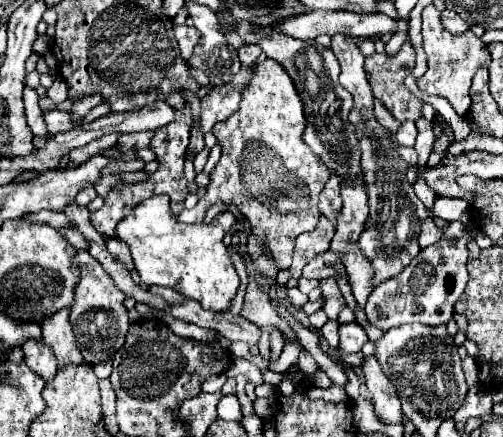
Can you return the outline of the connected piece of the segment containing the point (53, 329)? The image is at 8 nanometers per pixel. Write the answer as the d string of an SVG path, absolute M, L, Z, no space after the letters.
M63 307L61 311L43 319L43 323L41 323L43 339L55 351L59 365L84 362L81 352L75 347L77 342L73 329L71 329L71 323L69 323L69 313L71 313L71 309Z

